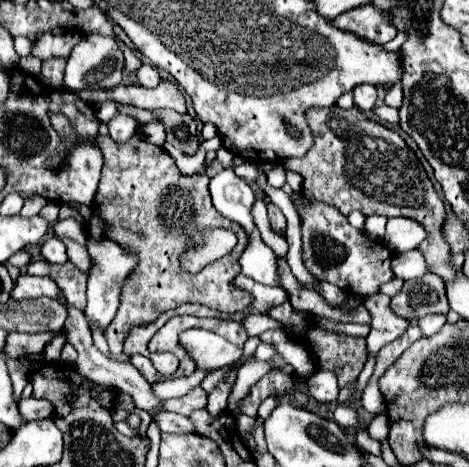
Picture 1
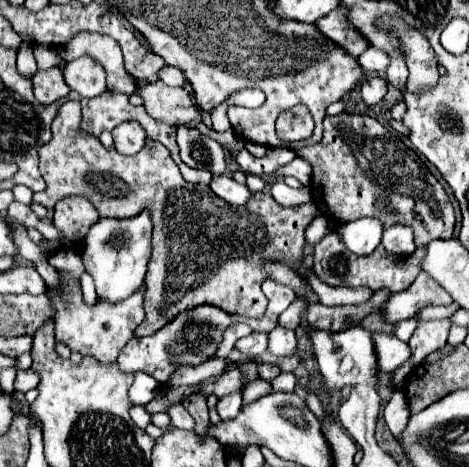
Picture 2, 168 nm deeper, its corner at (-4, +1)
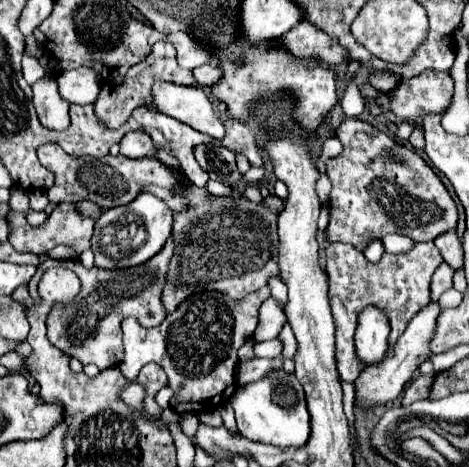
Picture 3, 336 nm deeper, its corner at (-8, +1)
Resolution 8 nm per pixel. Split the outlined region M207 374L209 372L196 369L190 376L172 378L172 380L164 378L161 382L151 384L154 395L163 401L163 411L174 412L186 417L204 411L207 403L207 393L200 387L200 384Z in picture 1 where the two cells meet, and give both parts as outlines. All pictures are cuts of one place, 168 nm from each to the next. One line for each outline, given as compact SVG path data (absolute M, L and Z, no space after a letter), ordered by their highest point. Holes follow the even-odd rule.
M196 369L190 376L172 378L172 380L164 378L161 382L151 384L152 390L154 395L161 398L162 401L166 401L184 395L184 393L190 392L192 388L200 386L207 374L209 374L209 372Z
M196 386L184 395L163 401L163 411L174 412L186 417L204 411L207 403L207 393Z

